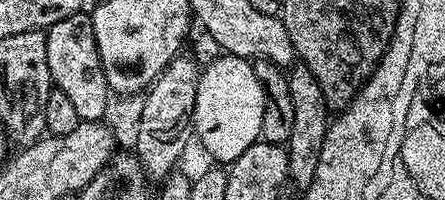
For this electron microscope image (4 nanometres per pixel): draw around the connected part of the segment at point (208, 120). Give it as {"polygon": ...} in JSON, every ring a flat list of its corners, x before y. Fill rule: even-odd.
{"polygon":[[219,55,216,61,202,66,197,83,193,133,196,138,199,136,204,151,215,160,212,162,230,163,245,155,245,151,261,138,261,115,265,115,265,95,255,74,255,66,248,58]]}

